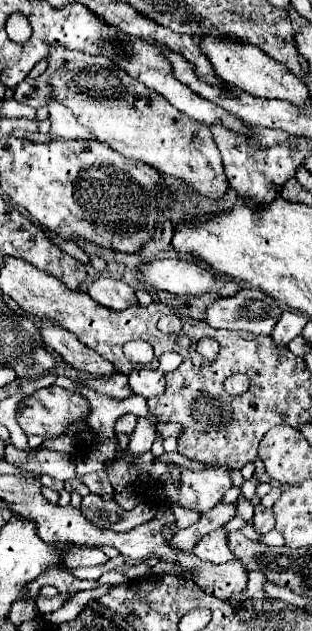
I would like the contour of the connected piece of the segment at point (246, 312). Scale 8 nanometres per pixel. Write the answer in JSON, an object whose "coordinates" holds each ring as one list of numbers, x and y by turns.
{"coordinates":[[243,288,231,298,219,298,207,308,207,324,225,330,271,334,283,310,259,288]]}

